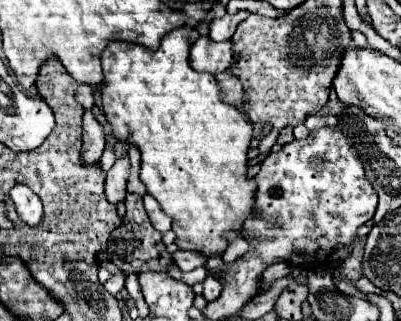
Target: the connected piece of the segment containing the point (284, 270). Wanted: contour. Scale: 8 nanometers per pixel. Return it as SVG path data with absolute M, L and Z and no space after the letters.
M275 262L275 264L271 264L265 272L263 272L263 278L261 278L261 288L259 288L259 292L263 292L273 280L277 280L277 278L283 278L283 276L287 276L291 272L291 266L289 264L283 264L283 262Z

